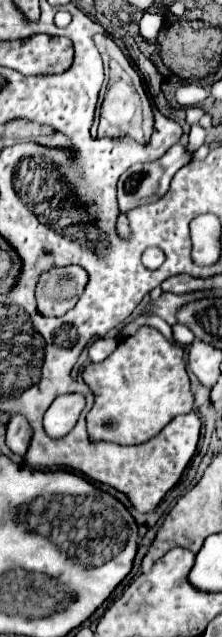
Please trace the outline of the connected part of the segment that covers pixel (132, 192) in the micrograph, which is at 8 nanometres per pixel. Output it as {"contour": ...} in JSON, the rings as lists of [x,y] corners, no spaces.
{"contour":[[[173,145],[163,157],[155,159],[155,161],[147,161],[147,163],[135,163],[133,167],[129,167],[121,177],[119,177],[119,185],[117,185],[117,199],[119,199],[119,219],[117,219],[117,235],[121,235],[121,239],[129,239],[131,237],[131,227],[125,219],[125,213],[145,205],[145,203],[153,203],[159,197],[163,197],[169,189],[169,183],[173,179],[173,175],[191,161],[191,155],[187,155],[183,145]]]}

